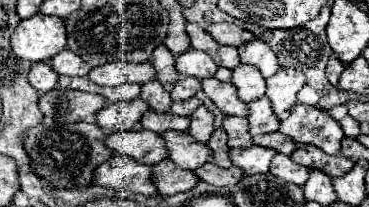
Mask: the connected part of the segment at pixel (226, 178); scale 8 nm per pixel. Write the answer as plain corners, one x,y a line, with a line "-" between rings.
212,162
210,164
204,164
200,166
198,170
194,170
196,176
212,186
236,186
238,180
242,180
246,174
242,174
242,170
238,170
238,166
232,166
232,168
220,168
220,166
214,166

